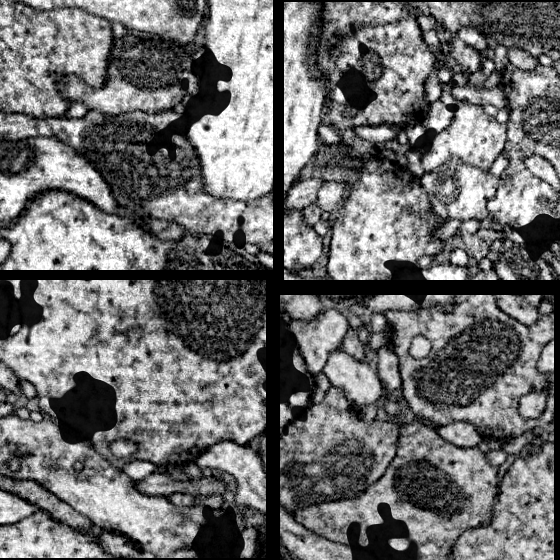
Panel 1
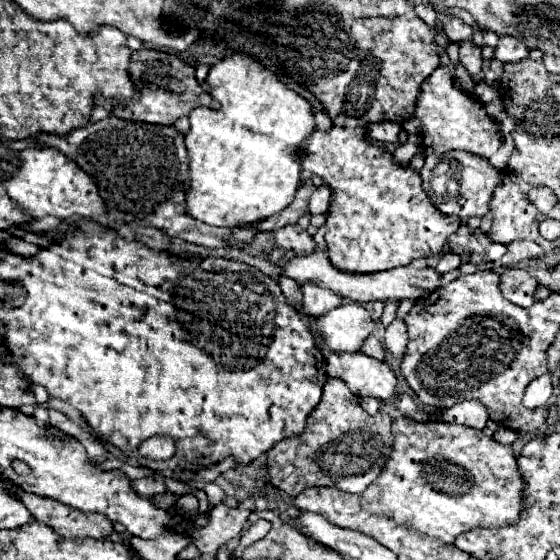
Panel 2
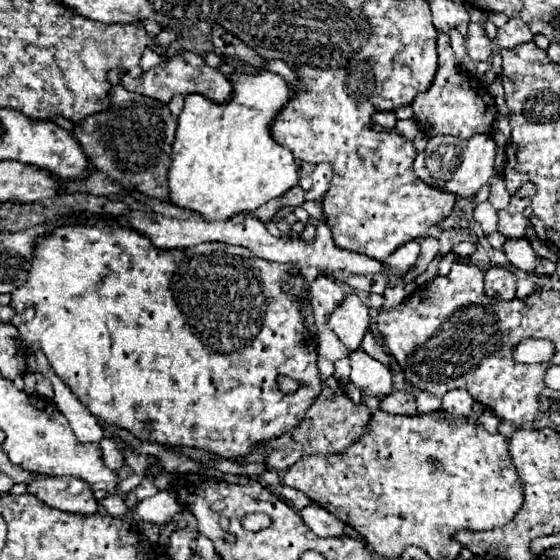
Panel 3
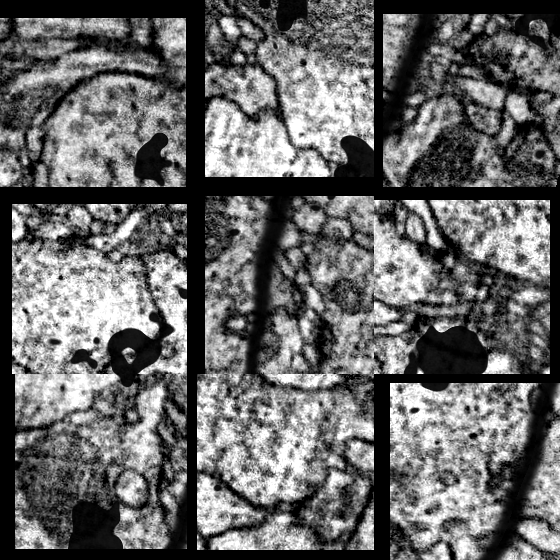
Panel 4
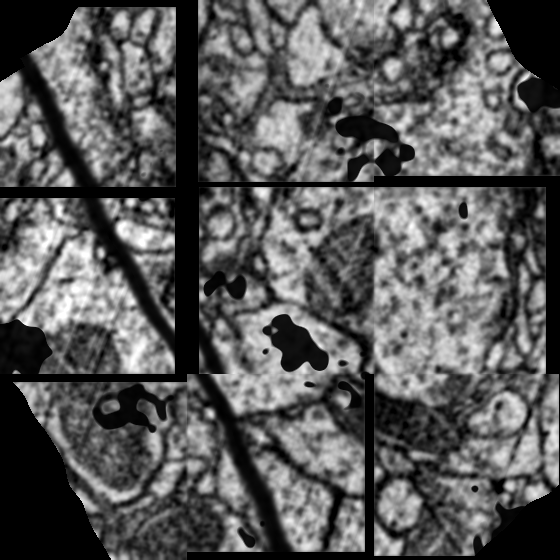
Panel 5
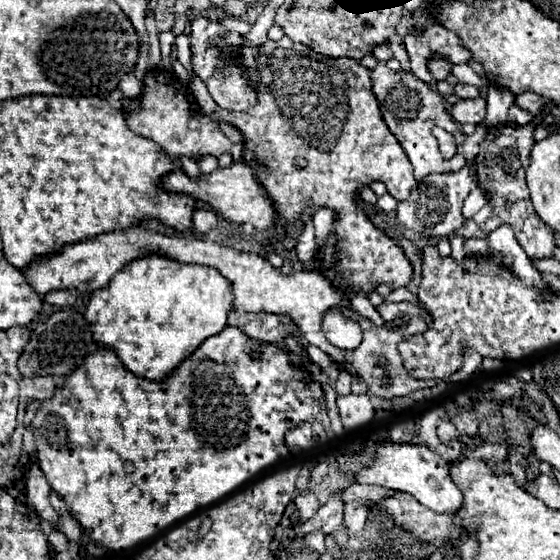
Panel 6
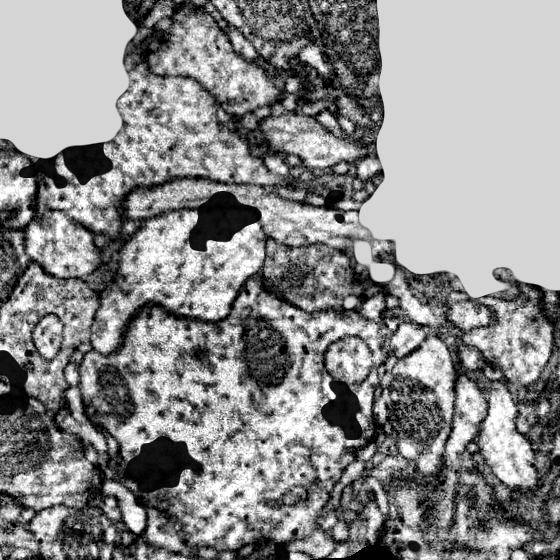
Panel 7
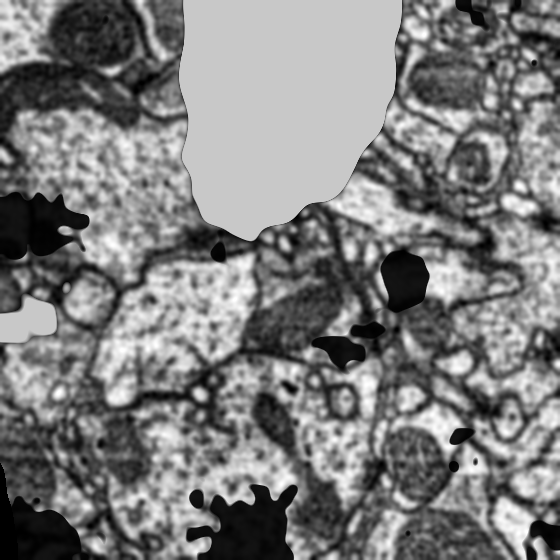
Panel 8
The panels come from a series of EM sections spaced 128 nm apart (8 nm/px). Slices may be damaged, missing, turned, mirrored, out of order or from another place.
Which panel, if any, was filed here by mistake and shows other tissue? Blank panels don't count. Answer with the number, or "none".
none

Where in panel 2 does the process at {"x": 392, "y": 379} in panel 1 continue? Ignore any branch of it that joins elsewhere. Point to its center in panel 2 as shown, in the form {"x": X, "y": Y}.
{"x": 396, "y": 338}

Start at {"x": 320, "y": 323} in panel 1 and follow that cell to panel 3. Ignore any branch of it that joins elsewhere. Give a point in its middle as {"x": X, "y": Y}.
{"x": 350, "y": 322}

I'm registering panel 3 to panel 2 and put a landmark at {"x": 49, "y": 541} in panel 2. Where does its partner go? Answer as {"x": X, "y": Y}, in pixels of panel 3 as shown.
{"x": 30, "y": 510}

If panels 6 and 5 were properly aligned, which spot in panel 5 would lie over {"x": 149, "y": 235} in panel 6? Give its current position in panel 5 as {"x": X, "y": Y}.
{"x": 249, "y": 405}

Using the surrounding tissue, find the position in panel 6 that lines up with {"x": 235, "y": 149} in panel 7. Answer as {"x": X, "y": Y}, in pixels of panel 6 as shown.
{"x": 194, "y": 208}

